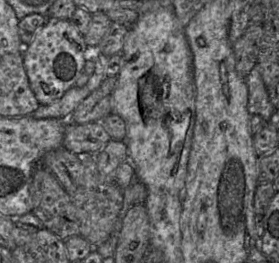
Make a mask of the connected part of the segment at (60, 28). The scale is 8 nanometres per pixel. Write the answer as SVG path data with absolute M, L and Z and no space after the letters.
M47 18L33 40L25 45L23 62L29 85L40 105L50 105L58 101L83 72L84 52L87 44L84 36L69 19Z

